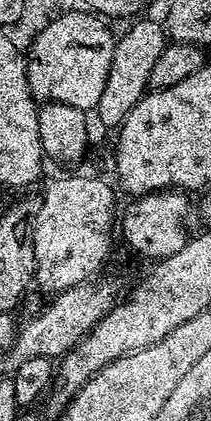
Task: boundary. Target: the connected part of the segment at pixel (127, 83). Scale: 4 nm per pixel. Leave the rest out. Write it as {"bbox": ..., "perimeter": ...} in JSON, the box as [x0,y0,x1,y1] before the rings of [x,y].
{"bbox":[94,19,166,127],"perimeter":[[[136,19],[124,34],[116,37],[114,47],[114,59],[110,59],[110,75],[106,75],[106,87],[102,90],[102,95],[98,98],[94,110],[94,117],[104,125],[112,127],[120,126],[134,111],[134,107],[139,103],[144,94],[149,92],[150,70],[154,67],[154,62],[158,60],[158,55],[162,55],[166,44],[166,29],[163,24],[156,21],[140,21]]]}

